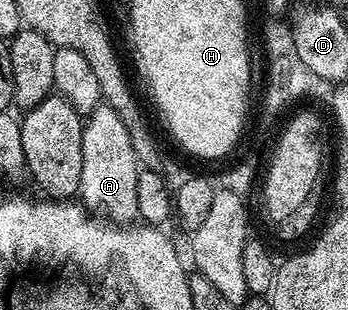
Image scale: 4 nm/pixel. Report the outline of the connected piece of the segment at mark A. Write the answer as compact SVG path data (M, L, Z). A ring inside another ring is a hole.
M96 108L87 117L82 134L82 182L78 200L89 213L101 212L116 222L132 222L138 217L138 163L130 134L114 109Z

